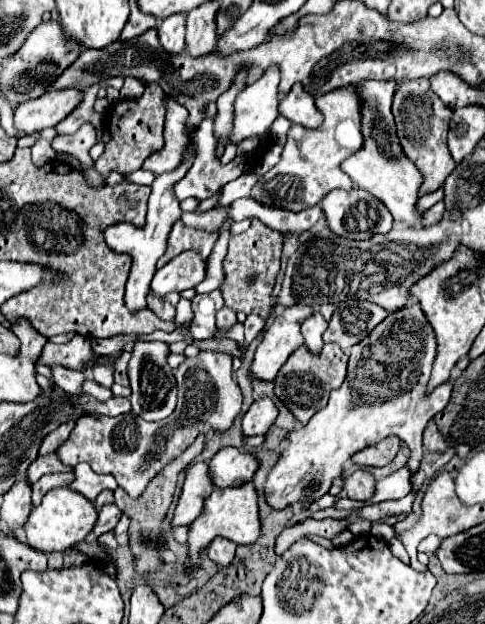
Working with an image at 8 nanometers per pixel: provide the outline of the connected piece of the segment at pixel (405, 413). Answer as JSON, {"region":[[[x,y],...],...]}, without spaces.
{"region":[[[416,301],[408,303],[404,309],[386,317],[366,339],[352,347],[350,361],[348,361],[348,375],[346,381],[330,393],[330,401],[324,409],[314,413],[314,417],[300,429],[286,433],[288,445],[282,449],[276,465],[270,469],[268,479],[264,483],[264,495],[272,509],[286,509],[294,503],[302,503],[304,507],[316,503],[324,493],[328,493],[334,479],[342,475],[342,463],[346,463],[356,451],[364,447],[376,445],[378,441],[386,439],[388,435],[400,437],[412,451],[408,467],[416,473],[420,459],[422,459],[422,433],[426,423],[446,407],[452,385],[444,383],[436,387],[430,395],[426,395],[426,383],[430,377],[430,369],[436,357],[436,339],[434,333]]]}

